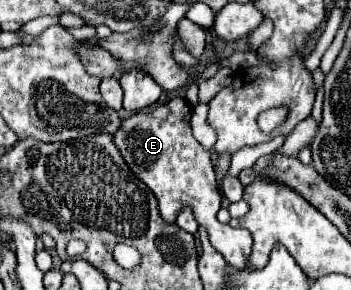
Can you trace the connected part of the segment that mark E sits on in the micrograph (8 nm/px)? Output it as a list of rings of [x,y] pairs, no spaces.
[[[173,97],[171,101],[157,105],[149,113],[135,113],[125,119],[121,129],[113,135],[115,145],[125,157],[129,169],[155,193],[159,199],[159,209],[163,211],[163,219],[173,223],[183,205],[191,205],[195,219],[199,225],[207,227],[211,245],[225,257],[225,261],[239,269],[249,271],[249,253],[251,253],[251,233],[243,229],[233,229],[231,225],[223,225],[217,221],[217,211],[221,209],[221,195],[215,183],[215,169],[211,163],[209,151],[193,137],[191,133],[191,105]]]

